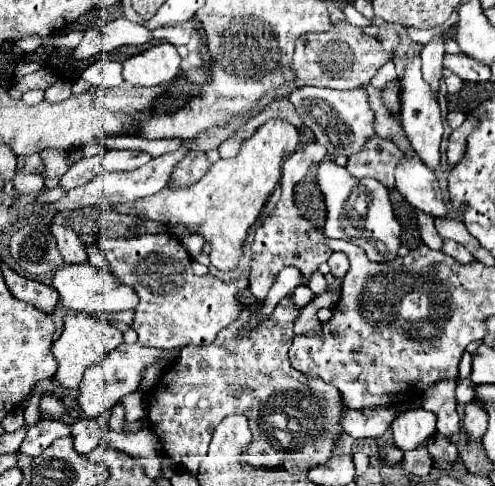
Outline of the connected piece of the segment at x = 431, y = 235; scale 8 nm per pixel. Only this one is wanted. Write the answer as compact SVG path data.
M414 209L414 215L416 215L416 221L418 221L422 241L432 249L440 249L442 247L442 237L438 235L438 231L434 227L434 217L420 211L420 209Z

